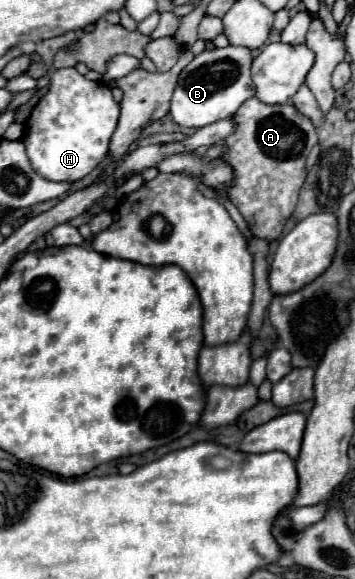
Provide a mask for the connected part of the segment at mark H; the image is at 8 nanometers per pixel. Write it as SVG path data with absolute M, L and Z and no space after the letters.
M59 68L51 74L51 84L47 94L37 102L31 110L23 134L23 142L27 146L27 156L31 160L33 170L53 182L77 182L97 168L101 160L109 154L109 140L117 128L119 120L119 104L111 96L111 88L101 86L101 82L91 82L81 76L75 68Z

